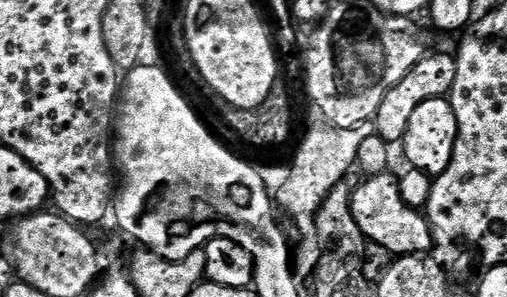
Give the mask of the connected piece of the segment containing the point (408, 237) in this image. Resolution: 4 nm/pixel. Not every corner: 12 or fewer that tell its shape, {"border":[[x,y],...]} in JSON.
{"border":[[397,176],[355,188],[367,242],[394,257],[431,252],[432,227],[402,201]]}

